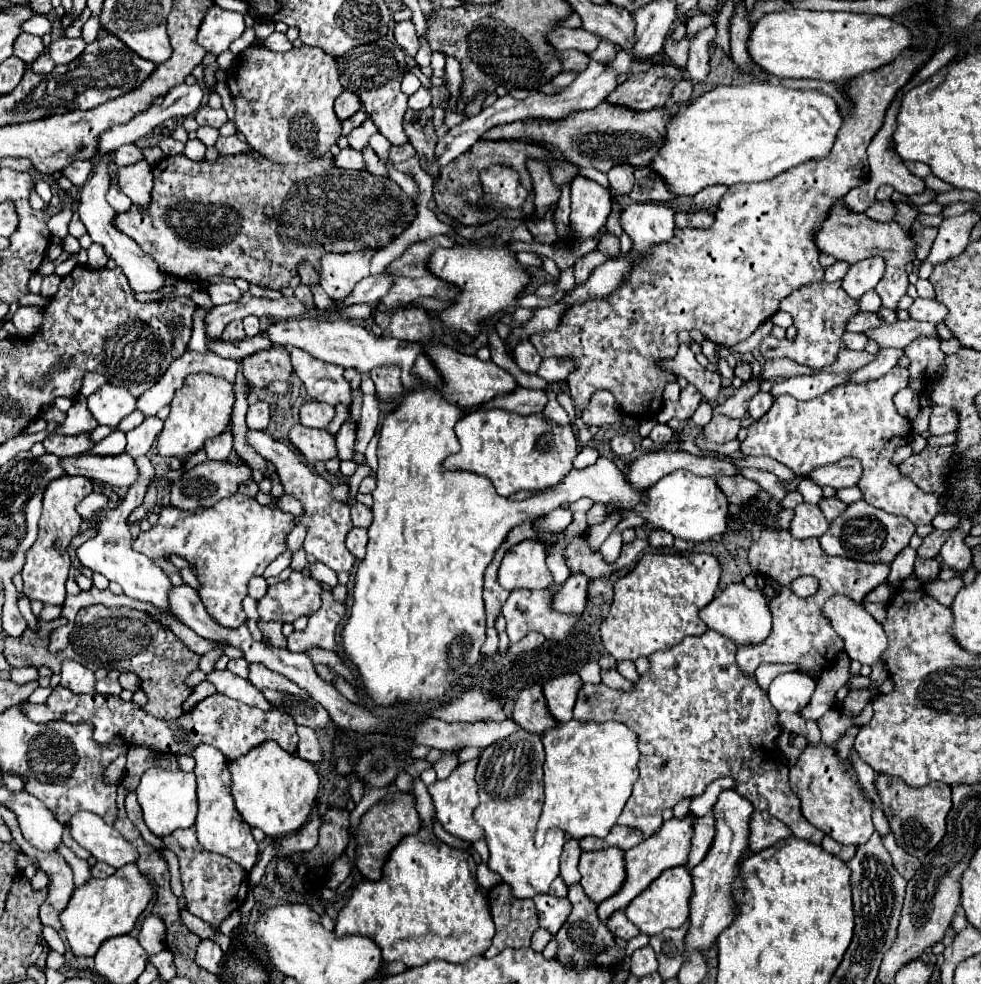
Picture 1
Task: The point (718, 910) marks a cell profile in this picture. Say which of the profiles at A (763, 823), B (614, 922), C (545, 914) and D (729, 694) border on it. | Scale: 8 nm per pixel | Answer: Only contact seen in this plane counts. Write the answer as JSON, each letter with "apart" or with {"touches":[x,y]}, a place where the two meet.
{"A":{"touches":[748,831]},"B":"apart","C":"apart","D":{"touches":[744,798]}}

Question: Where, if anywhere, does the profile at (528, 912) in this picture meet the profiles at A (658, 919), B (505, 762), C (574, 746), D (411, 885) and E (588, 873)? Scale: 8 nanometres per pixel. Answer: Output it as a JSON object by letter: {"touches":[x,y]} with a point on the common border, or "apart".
{"A":"apart","B":{"touches":[514,896]},"C":"apart","D":{"touches":[492,922]},"E":"apart"}

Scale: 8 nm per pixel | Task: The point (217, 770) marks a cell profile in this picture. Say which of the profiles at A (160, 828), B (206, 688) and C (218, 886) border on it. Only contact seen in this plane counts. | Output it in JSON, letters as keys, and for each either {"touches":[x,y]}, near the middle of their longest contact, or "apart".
{"A":{"touches":[197,797]},"B":"apart","C":{"touches":[217,853]}}

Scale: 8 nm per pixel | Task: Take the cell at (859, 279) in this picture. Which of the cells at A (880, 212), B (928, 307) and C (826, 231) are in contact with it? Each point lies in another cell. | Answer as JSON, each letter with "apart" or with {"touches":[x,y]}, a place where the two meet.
{"A":"apart","B":"apart","C":{"touches":[870,257]}}

